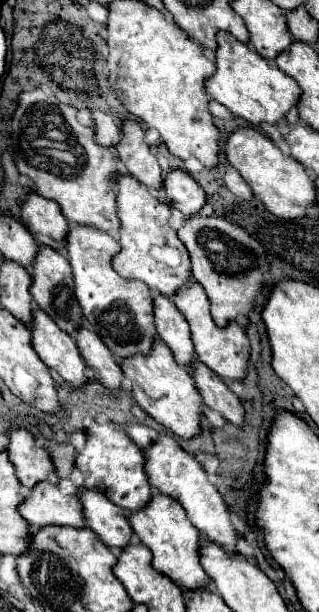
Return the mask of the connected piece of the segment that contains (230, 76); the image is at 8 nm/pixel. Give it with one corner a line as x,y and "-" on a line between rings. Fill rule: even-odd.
218,32
216,42
216,72
206,80
208,94
224,104
232,114
248,120
254,126
258,126
260,122
276,124
284,120
286,112
296,106
296,98
300,96
296,80
274,68
252,46
240,42
230,32

